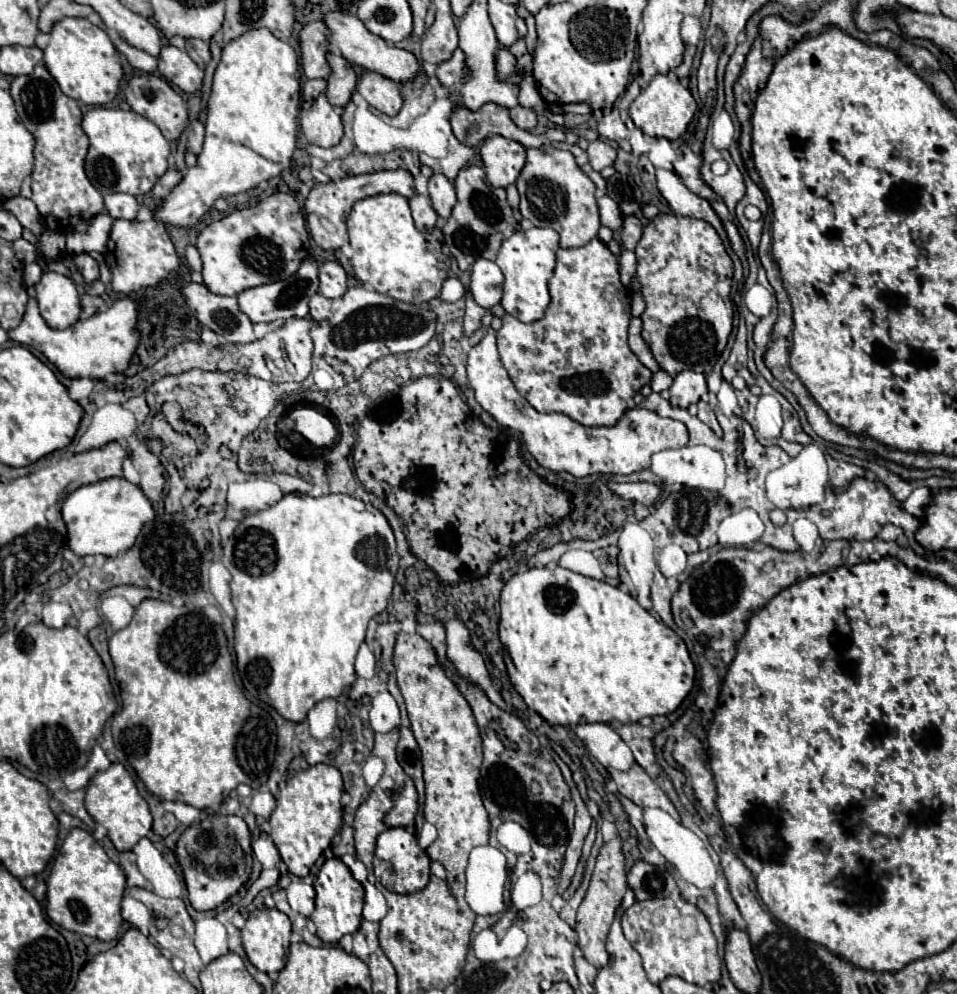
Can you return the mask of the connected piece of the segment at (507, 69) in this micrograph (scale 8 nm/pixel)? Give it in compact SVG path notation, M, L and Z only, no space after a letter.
M500 48L498 52L498 78L508 78L510 74L516 74L516 58L510 54L508 48Z

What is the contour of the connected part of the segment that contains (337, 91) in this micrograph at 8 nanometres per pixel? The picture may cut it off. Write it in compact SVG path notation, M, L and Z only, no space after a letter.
M330 50L326 54L326 60L332 68L328 76L326 96L332 106L346 106L350 102L352 92L356 90L356 72L350 66L350 62L342 58L342 54L338 54L336 50Z

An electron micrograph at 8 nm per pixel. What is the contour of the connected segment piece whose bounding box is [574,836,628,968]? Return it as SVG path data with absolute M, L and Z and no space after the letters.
M616 836L610 842L604 842L600 848L600 854L596 858L596 868L590 880L590 888L586 892L586 898L582 900L578 912L576 912L576 932L578 932L578 946L584 952L584 958L596 966L602 968L608 964L608 952L606 952L606 938L614 920L614 912L622 902L622 896L626 892L626 870L624 870L624 852L622 852L622 838Z

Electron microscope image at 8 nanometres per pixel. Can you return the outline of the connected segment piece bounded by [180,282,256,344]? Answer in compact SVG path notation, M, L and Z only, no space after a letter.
M188 282L180 286L180 294L190 310L196 314L198 322L222 334L228 342L252 342L256 340L252 332L252 322L238 310L236 298L212 294L206 286Z

